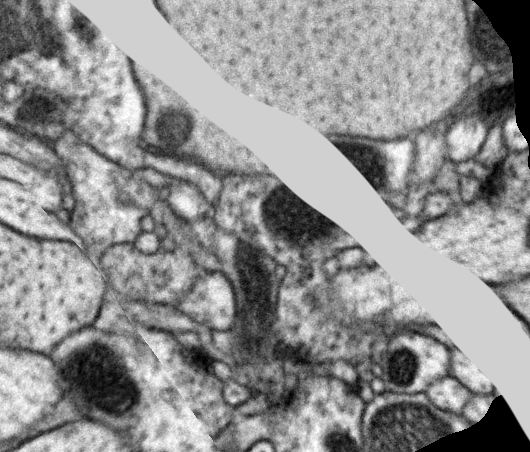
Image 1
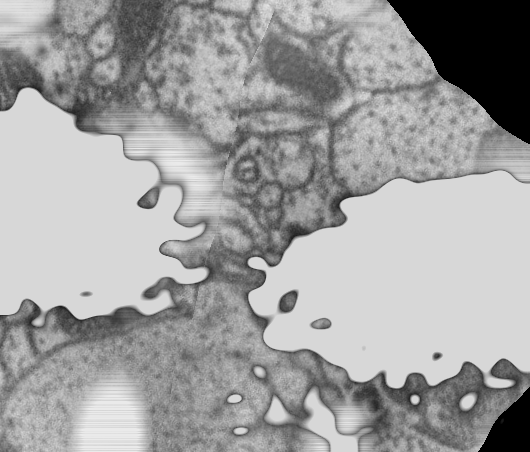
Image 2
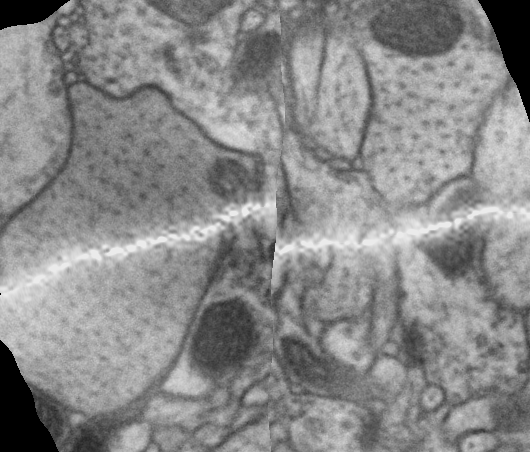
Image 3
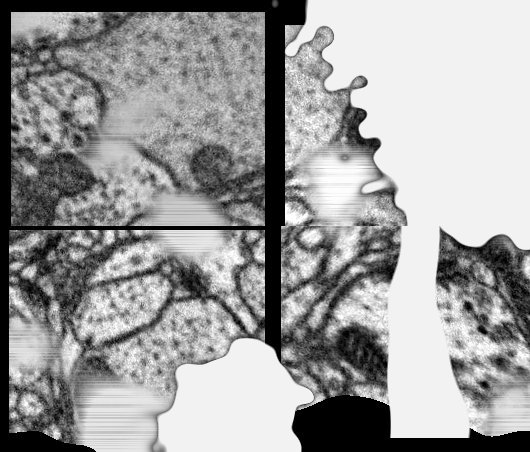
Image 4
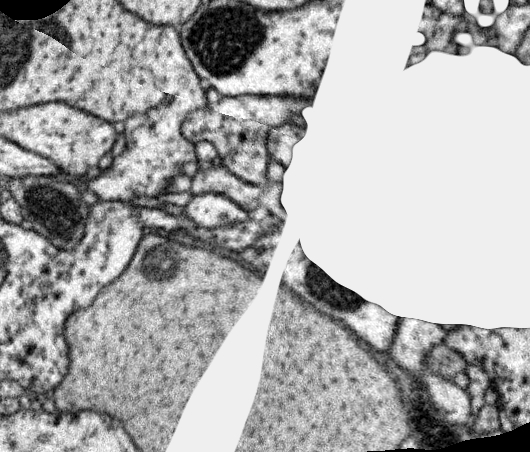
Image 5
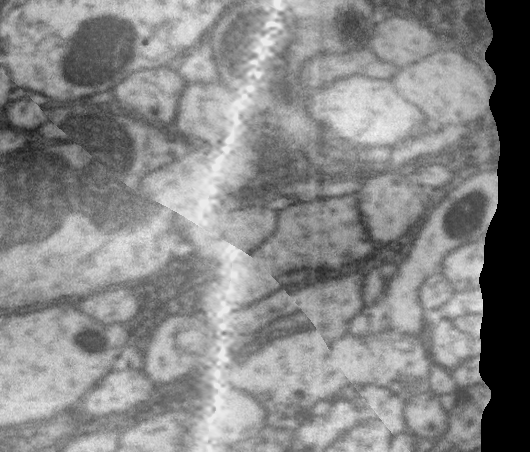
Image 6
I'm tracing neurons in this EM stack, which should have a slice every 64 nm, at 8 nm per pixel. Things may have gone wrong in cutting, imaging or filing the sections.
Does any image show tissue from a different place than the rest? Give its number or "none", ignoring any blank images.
6

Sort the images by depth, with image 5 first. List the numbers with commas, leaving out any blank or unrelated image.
5, 3, 1, 2, 4

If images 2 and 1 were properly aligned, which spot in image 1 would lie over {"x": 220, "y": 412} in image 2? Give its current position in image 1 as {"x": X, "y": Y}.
{"x": 273, "y": 11}

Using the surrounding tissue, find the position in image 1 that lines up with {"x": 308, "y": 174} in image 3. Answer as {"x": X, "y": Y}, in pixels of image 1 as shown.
{"x": 92, "y": 176}

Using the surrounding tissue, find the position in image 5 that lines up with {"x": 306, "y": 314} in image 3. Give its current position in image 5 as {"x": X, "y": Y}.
{"x": 259, "y": 178}

